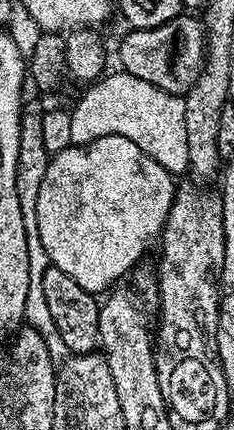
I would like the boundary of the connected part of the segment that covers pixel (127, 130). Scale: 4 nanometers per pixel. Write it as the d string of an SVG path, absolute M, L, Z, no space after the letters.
M114 69L102 78L89 84L78 99L78 104L69 112L72 125L72 139L75 144L85 145L105 135L128 137L136 141L148 157L160 161L164 169L178 177L187 170L188 132L184 126L186 101L181 95L170 95L140 77L132 77L127 71Z

